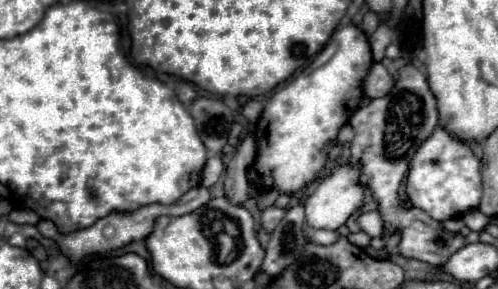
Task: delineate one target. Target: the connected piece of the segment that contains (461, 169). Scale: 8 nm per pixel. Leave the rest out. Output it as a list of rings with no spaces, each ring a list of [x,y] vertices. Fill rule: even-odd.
[[[435,128],[433,134],[417,148],[407,182],[405,182],[405,192],[409,202],[425,210],[433,220],[449,220],[457,218],[463,212],[477,208],[481,200],[481,162],[469,148],[469,144],[459,142],[451,138],[443,128]]]

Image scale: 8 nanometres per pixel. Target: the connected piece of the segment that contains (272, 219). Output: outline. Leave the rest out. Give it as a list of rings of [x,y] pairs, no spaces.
[[[269,206],[269,208],[265,208],[263,214],[261,214],[261,226],[263,226],[267,232],[273,232],[273,228],[281,222],[283,216],[285,216],[285,210],[283,210],[283,208]]]

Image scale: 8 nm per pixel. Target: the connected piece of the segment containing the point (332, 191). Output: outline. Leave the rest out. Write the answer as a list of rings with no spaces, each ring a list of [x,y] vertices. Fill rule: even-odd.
[[[345,162],[337,166],[327,178],[323,178],[315,188],[315,192],[311,194],[311,198],[307,198],[305,202],[307,224],[311,228],[321,228],[321,230],[339,230],[341,226],[345,226],[349,216],[361,210],[365,204],[365,184],[361,182],[359,176],[361,176],[361,164]]]

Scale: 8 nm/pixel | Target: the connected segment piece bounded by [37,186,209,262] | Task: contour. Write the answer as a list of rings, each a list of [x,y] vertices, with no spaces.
[[[197,186],[197,188],[191,188],[191,190],[189,190],[179,202],[175,202],[175,204],[149,204],[149,206],[145,206],[145,208],[139,208],[137,212],[131,212],[131,214],[117,214],[117,212],[115,212],[113,216],[101,218],[101,220],[97,220],[93,226],[83,228],[81,232],[71,232],[71,234],[67,234],[67,236],[59,234],[57,228],[55,228],[55,224],[49,222],[49,220],[41,220],[41,222],[37,224],[37,228],[39,228],[39,232],[41,232],[43,236],[57,240],[57,244],[59,244],[61,250],[63,250],[63,254],[67,254],[73,262],[77,262],[77,260],[79,260],[81,256],[85,256],[85,254],[115,250],[115,248],[121,248],[121,246],[125,246],[125,244],[133,242],[133,240],[143,240],[143,238],[147,238],[147,236],[153,232],[157,218],[161,218],[161,216],[183,216],[183,214],[189,214],[189,212],[195,212],[197,208],[201,208],[201,206],[207,204],[207,202],[209,202],[209,190],[207,190],[205,186]]]

